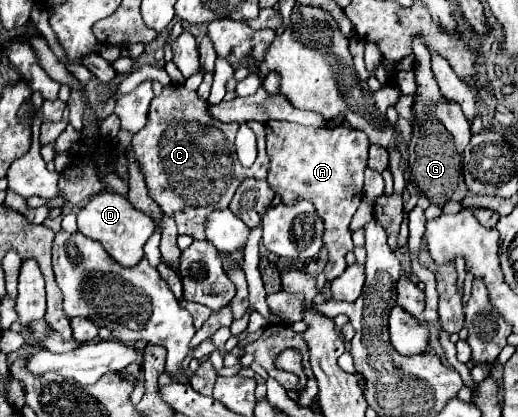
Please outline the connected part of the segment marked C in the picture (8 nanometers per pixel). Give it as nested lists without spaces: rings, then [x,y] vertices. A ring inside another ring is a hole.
[[[181,84],[163,86],[163,92],[151,100],[147,124],[133,136],[132,151],[147,180],[149,196],[159,208],[173,216],[179,234],[189,234],[203,240],[203,222],[209,212],[227,208],[235,188],[245,178],[265,178],[269,170],[269,156],[265,152],[265,124],[249,120],[247,126],[257,136],[257,160],[251,168],[243,168],[235,152],[235,132],[239,122],[221,122],[211,118],[209,102],[201,100],[197,92]],[[185,124],[197,124],[197,134]]]

